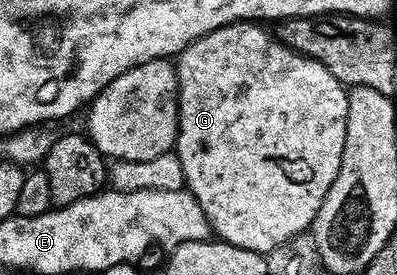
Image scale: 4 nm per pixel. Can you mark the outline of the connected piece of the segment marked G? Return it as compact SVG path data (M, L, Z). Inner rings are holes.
M237 23L227 25L213 33L207 33L184 50L176 65L178 82L178 106L180 110L180 134L176 136L174 153L180 158L182 171L185 173L187 192L196 196L196 202L202 207L206 219L212 225L212 232L225 245L242 247L246 251L254 251L261 255L274 252L287 241L295 241L297 237L307 234L316 222L318 211L330 195L330 187L338 179L338 171L342 171L342 155L346 151L346 123L348 122L349 90L322 63L311 61L301 53L286 47L275 36L267 33L260 23Z

